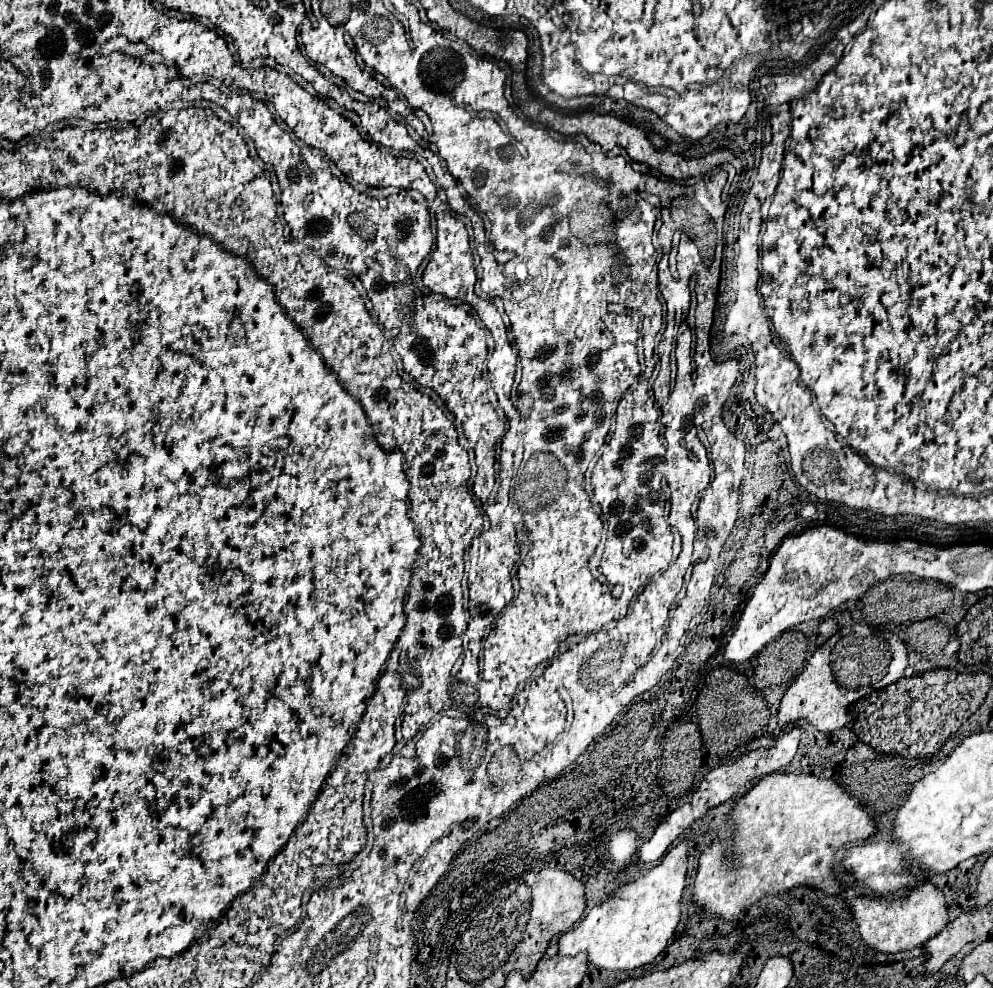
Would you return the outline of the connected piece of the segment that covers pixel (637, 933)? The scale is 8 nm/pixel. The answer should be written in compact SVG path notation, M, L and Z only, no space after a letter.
M686 841L674 845L658 865L648 869L638 881L622 885L620 895L608 897L590 909L578 927L558 937L558 955L576 955L584 951L588 963L598 969L626 971L650 965L672 939L680 923L680 897L686 879Z

